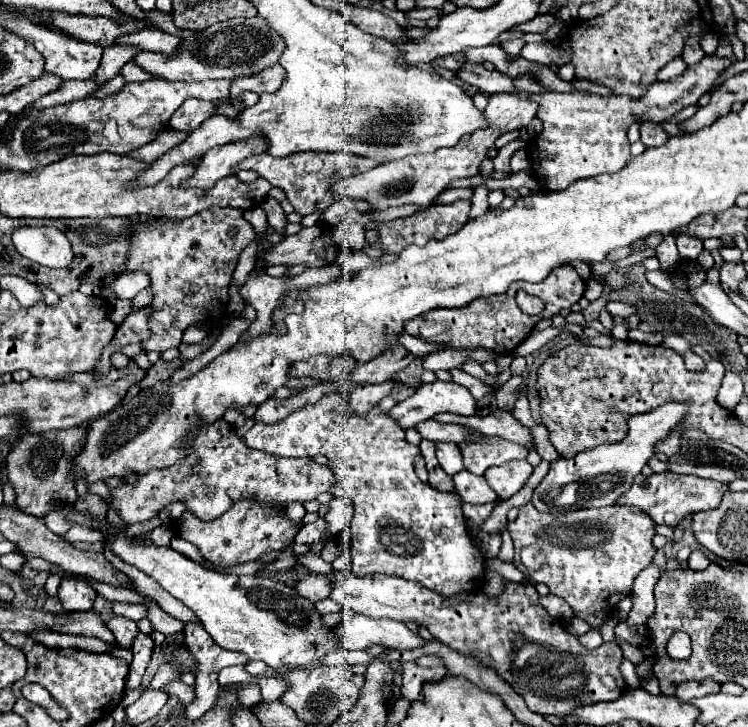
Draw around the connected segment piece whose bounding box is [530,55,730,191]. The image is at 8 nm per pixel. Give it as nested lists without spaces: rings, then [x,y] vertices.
[[[706,55],[700,63],[688,67],[684,75],[670,79],[670,81],[656,81],[650,85],[648,93],[640,99],[632,99],[628,95],[594,95],[586,91],[572,91],[572,93],[538,93],[530,95],[530,101],[538,103],[538,117],[542,119],[542,133],[534,139],[534,147],[530,147],[530,169],[538,177],[538,183],[544,185],[548,191],[562,191],[570,187],[578,179],[588,179],[602,173],[616,173],[626,167],[632,159],[630,142],[627,137],[628,127],[632,121],[666,121],[674,113],[682,111],[688,105],[696,105],[698,99],[714,85],[720,71],[730,67],[728,59],[720,59],[716,55]]]

